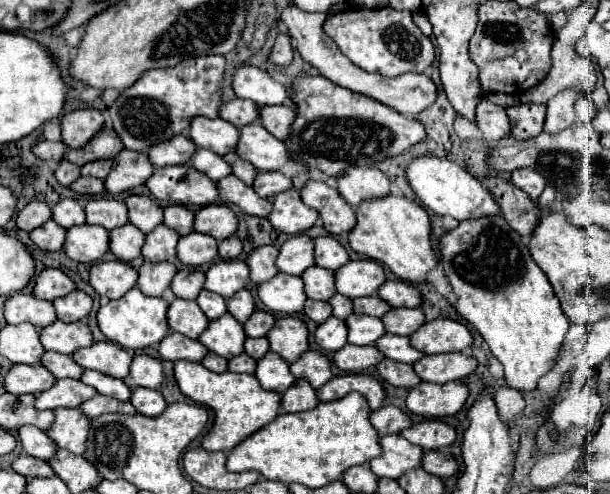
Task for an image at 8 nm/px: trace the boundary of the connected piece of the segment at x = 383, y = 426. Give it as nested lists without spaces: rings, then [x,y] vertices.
[[[384,405],[370,415],[370,423],[376,427],[380,435],[390,435],[390,433],[400,433],[412,425],[412,419],[408,413],[404,413],[398,407]]]

